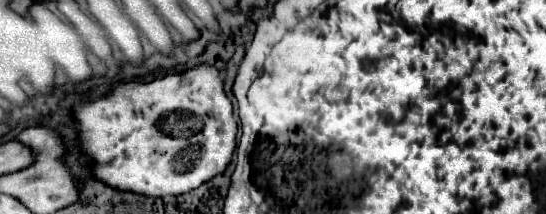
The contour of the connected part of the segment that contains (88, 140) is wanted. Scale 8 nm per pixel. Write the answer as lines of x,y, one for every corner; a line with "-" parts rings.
209,64
185,74
169,74
149,84
123,84
105,98
77,106
75,118
81,144
95,162
93,174
109,186
145,196
177,196
199,188
227,168
237,146
237,122
231,100
223,92
221,74

